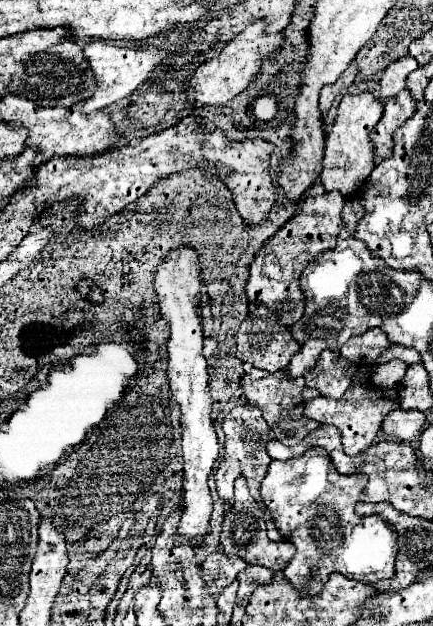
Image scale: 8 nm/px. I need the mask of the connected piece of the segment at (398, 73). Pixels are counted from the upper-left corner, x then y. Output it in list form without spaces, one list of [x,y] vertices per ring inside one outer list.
[[[411,55],[403,57],[399,61],[389,63],[387,69],[381,73],[381,79],[379,79],[379,85],[381,85],[379,93],[381,93],[381,97],[383,99],[395,97],[399,91],[403,91],[407,75],[413,73],[415,69],[417,69],[417,61]]]

